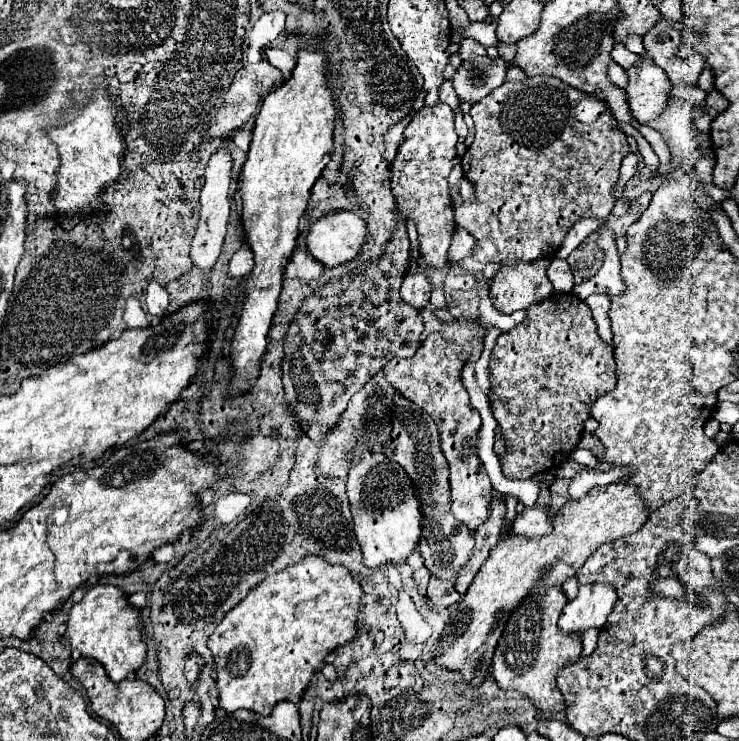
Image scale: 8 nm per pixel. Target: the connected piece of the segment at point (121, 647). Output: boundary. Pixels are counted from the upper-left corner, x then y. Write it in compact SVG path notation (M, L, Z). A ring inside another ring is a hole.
M95 585L79 603L73 605L67 621L63 643L81 657L99 661L111 681L121 681L137 671L147 657L147 645L139 629L139 609L131 607L129 595L115 585Z

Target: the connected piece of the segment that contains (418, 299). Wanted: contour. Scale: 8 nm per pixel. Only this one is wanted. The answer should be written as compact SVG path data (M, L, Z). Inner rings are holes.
M421 271L405 275L403 285L401 285L401 297L405 303L409 303L417 309L423 309L429 303L429 293L431 293L429 281Z

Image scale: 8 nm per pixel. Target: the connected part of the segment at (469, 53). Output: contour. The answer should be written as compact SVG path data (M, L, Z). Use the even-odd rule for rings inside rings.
M463 39L461 47L459 47L461 63L465 63L467 59L473 59L473 57L479 57L479 55L487 55L485 47L481 43L477 43L475 39Z

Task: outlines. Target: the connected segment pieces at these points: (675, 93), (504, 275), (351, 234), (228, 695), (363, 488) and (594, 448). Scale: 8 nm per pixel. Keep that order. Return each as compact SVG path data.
M661 19L643 37L643 45L647 53L671 79L671 99L673 101L683 101L689 97L689 89L697 83L705 67L705 59L701 53L695 53L689 59L679 57L677 51L683 45L683 31L685 31L683 23Z
M551 259L523 261L523 263L501 263L499 273L491 279L491 301L493 307L511 315L517 309L527 309L533 303L547 299L553 293L553 285L545 275Z
M349 211L329 213L315 221L307 233L309 253L325 267L353 261L367 237L367 223Z
M307 557L297 567L287 567L269 575L259 587L233 607L209 637L209 649L217 665L219 703L227 713L249 709L259 715L271 715L273 707L293 695L303 695L315 671L323 669L325 657L337 647L349 643L357 635L361 585L343 565L329 565L323 557Z
M367 453L361 457L361 461L351 467L349 479L347 479L347 497L351 503L351 515L353 515L353 531L363 551L363 563L371 569L381 565L403 565L407 557L417 549L423 529L423 517L419 509L419 499L415 495L413 481L409 475L399 467L395 461L389 461L383 453Z
M585 433L585 435L583 435L583 439L581 439L581 443L579 443L579 447L581 447L581 449L589 449L589 451L591 451L591 453L595 453L597 457L605 451L603 443L601 443L593 433Z

